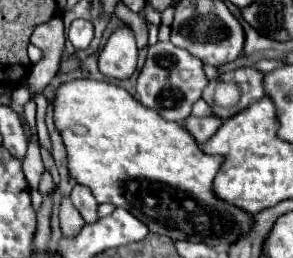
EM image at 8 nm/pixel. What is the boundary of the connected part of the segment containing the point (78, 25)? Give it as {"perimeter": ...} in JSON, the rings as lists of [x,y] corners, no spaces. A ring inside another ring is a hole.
{"perimeter":[[[74,20],[66,36],[76,50],[86,50],[94,38],[94,26],[88,20]]]}

